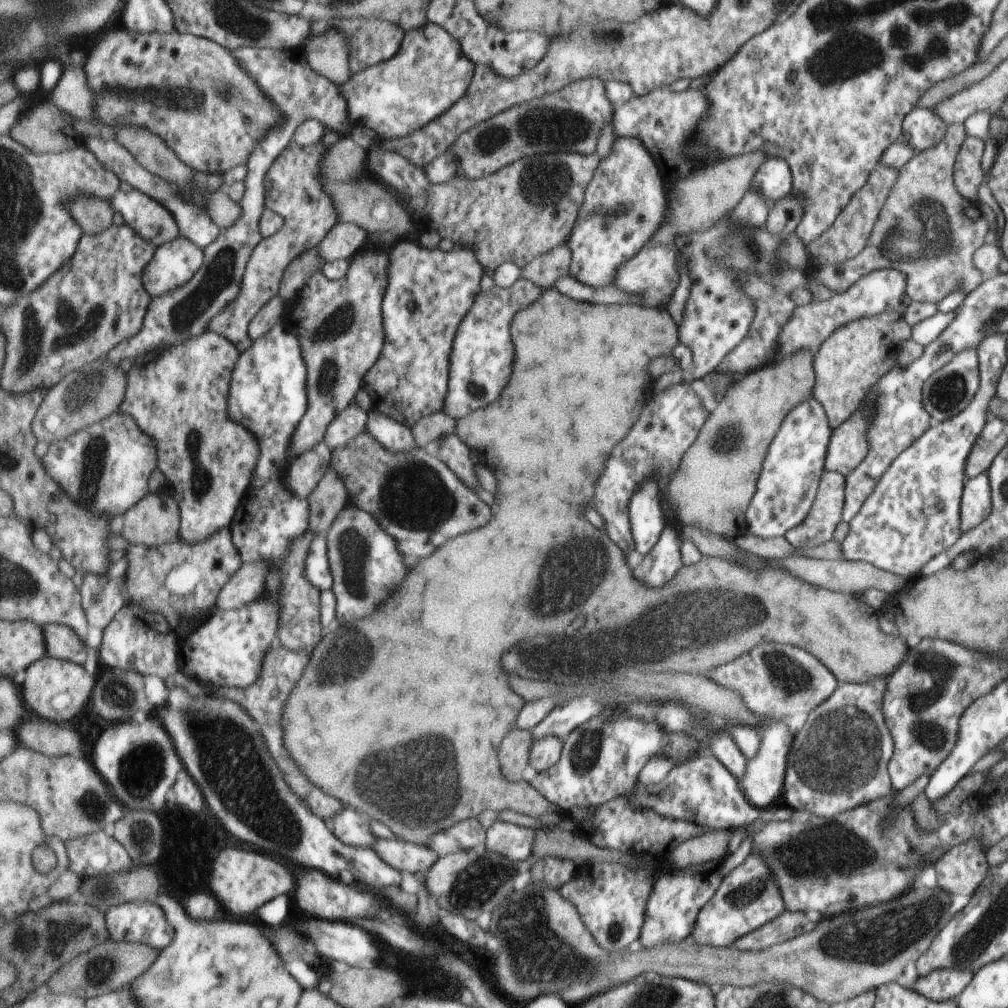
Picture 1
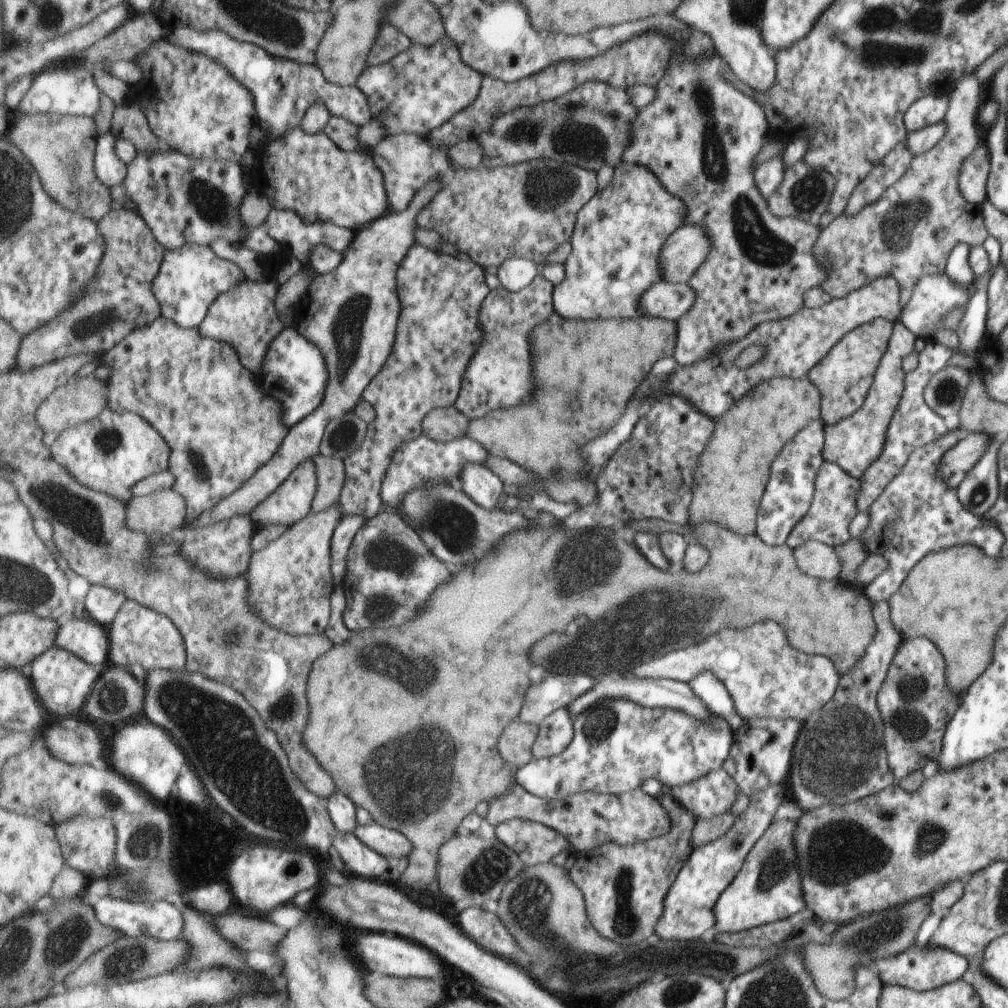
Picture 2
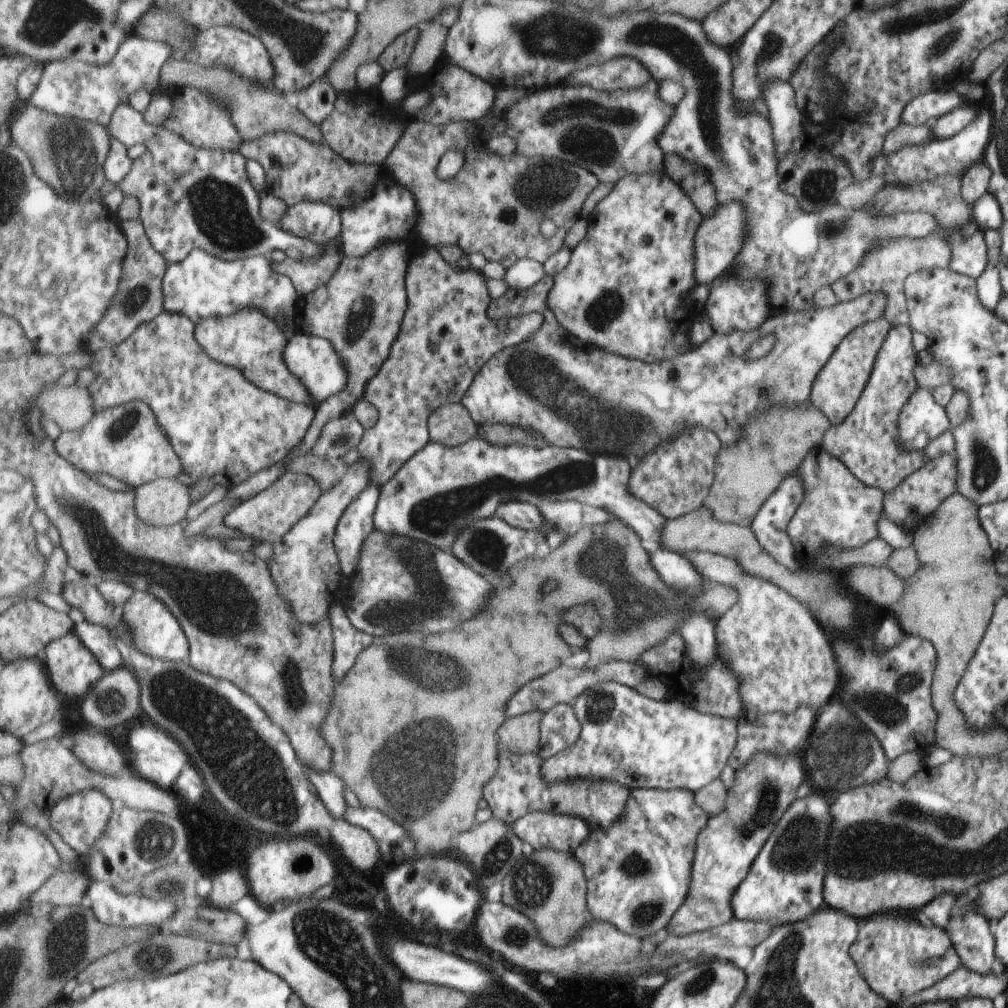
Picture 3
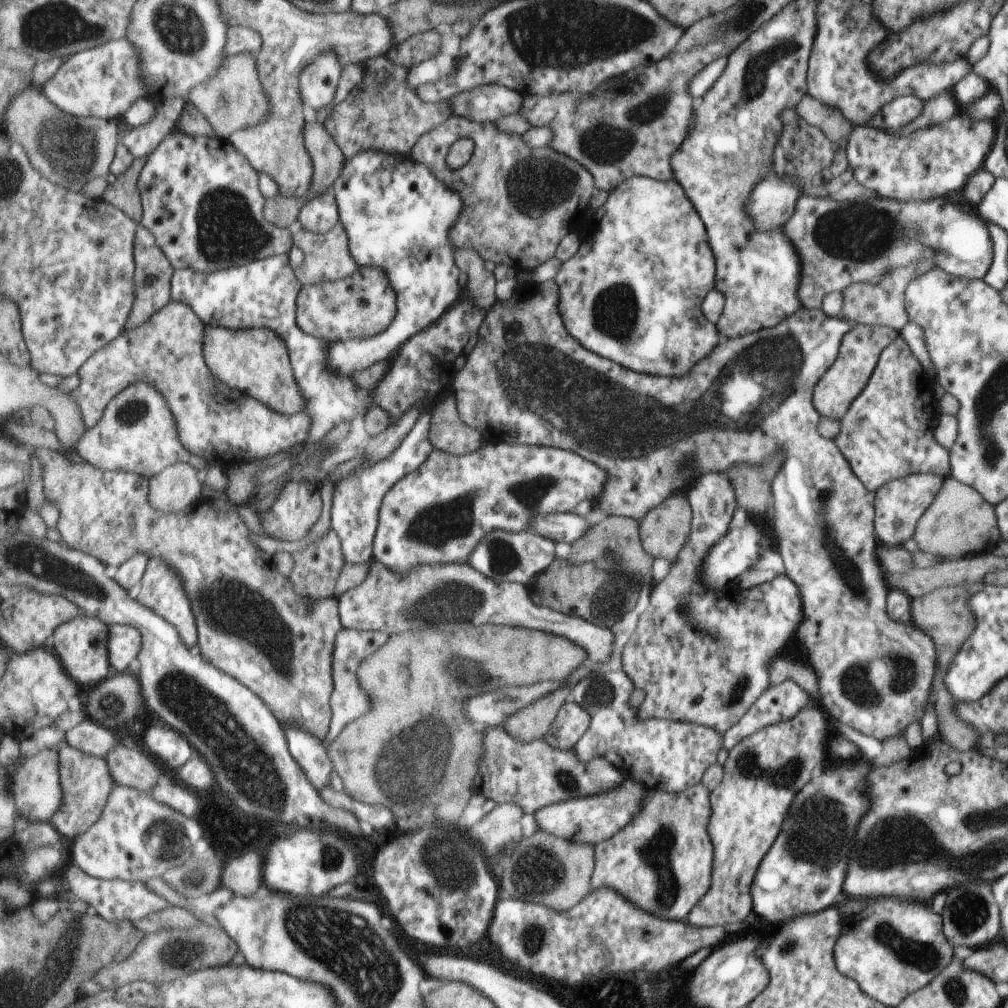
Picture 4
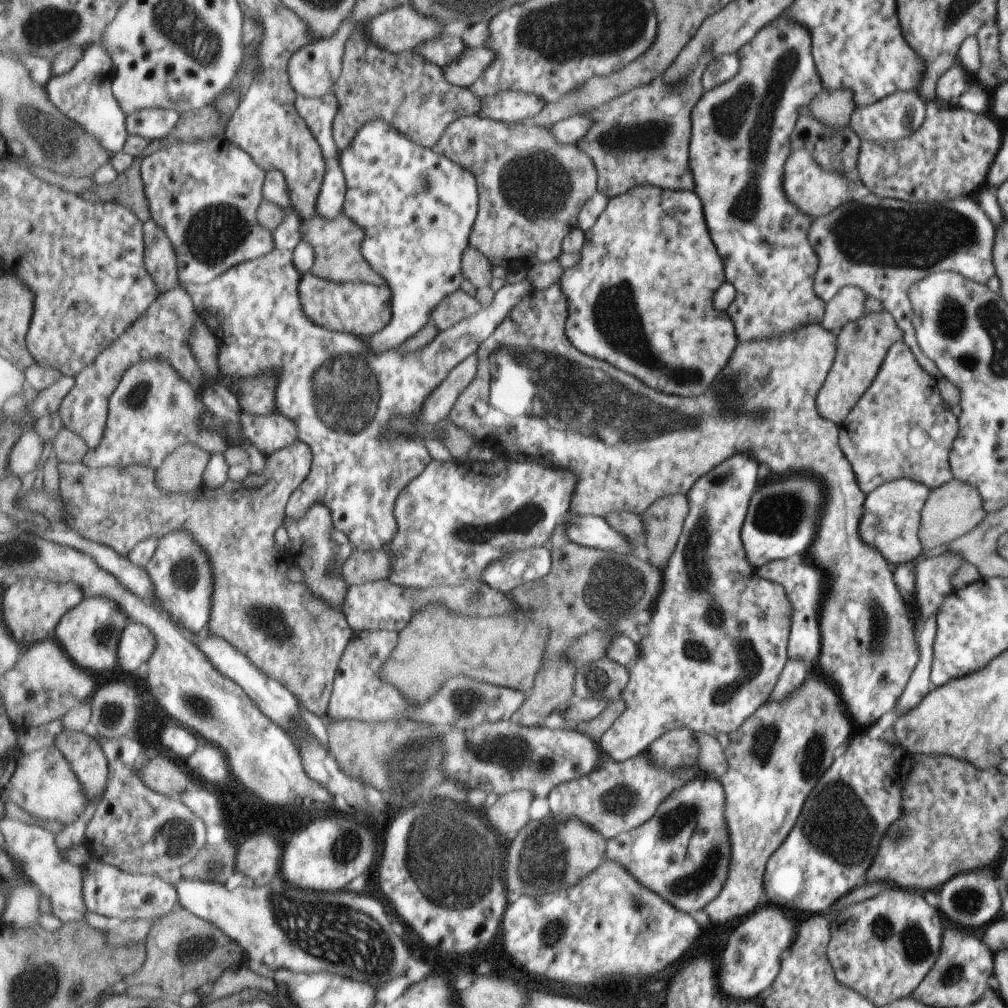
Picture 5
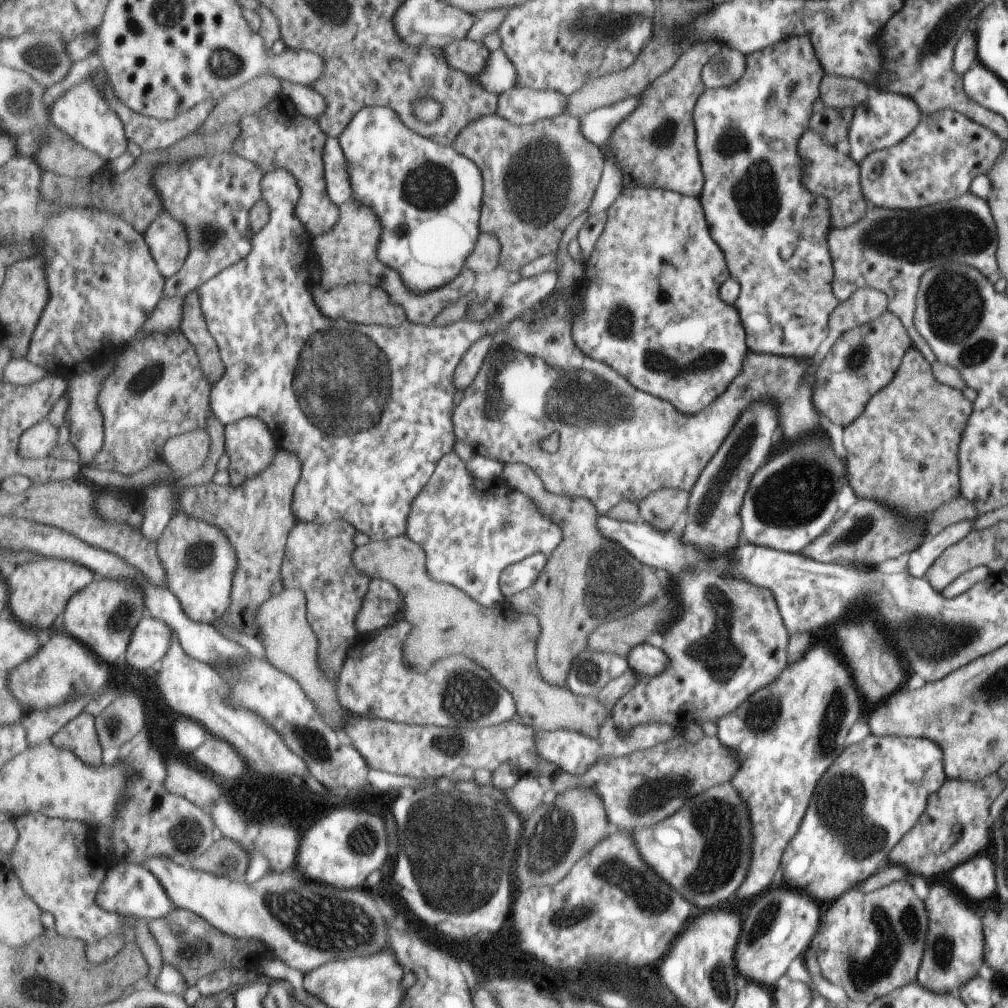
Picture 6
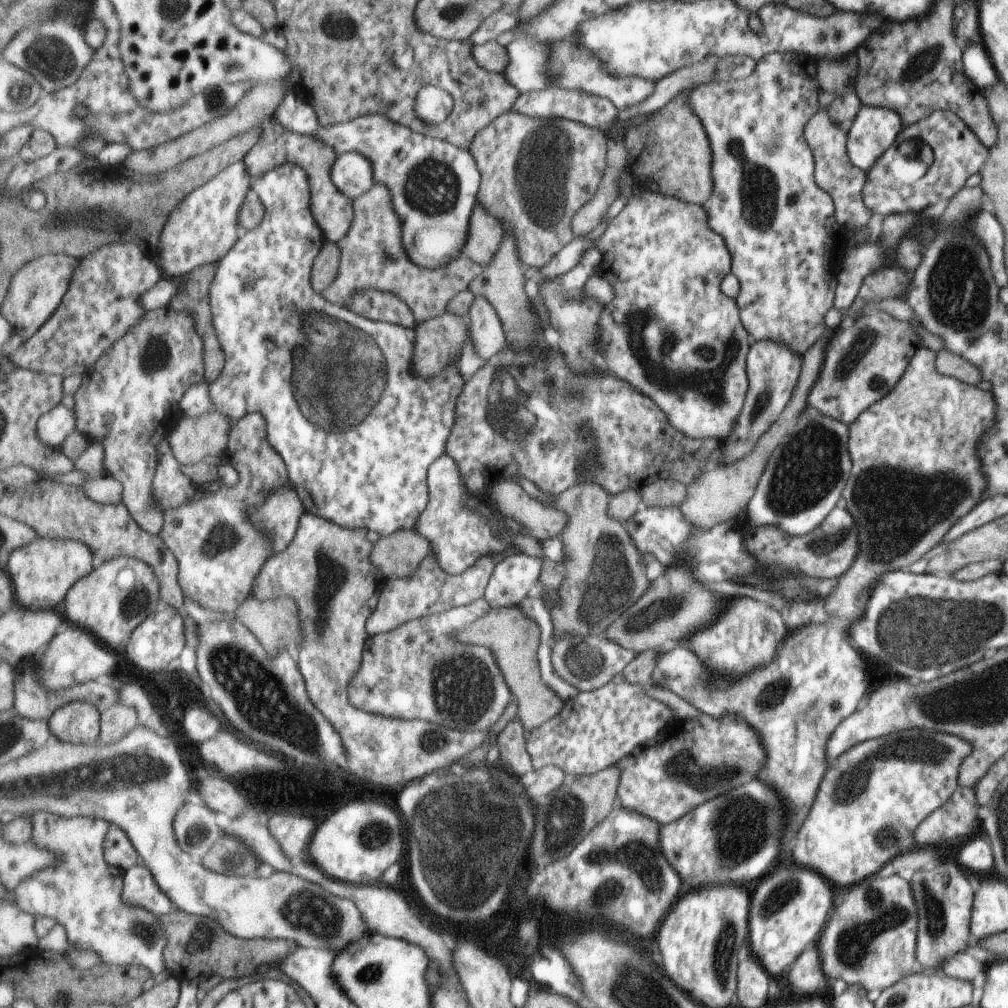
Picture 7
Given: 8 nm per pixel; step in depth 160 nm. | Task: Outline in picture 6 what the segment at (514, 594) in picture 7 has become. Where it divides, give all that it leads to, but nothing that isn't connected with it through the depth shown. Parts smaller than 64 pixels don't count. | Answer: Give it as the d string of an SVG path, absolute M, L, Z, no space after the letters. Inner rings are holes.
M536 553L522 562L511 564L511 567L503 572L500 580L504 597L508 600L510 596L531 588L537 582L537 578L541 576L541 572L545 570L548 559L547 555Z

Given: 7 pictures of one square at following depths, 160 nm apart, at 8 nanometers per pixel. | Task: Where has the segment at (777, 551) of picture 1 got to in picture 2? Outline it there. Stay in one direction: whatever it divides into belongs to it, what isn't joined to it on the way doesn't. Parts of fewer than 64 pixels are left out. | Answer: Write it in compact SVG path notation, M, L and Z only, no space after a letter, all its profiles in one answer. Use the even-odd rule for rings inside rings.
M805 541L791 549L798 568L807 576L821 580L833 580L841 571L841 565L833 547L822 542Z

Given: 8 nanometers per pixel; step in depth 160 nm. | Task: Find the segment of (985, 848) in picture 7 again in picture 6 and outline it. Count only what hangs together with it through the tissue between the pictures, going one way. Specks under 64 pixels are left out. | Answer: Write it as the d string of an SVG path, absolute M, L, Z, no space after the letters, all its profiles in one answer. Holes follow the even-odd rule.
M973 856L949 872L949 882L967 896L969 902L983 902L995 894L994 872L991 860Z

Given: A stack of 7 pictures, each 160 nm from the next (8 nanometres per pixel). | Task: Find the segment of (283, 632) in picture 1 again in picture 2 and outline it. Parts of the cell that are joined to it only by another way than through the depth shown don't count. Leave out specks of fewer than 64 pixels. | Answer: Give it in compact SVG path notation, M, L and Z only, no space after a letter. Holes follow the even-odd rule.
M338 504L320 513L312 510L303 520L295 523L285 535L274 540L268 548L253 553L245 576L250 585L248 603L257 617L273 628L298 637L325 634L332 615L330 598L335 586L331 570L331 541L342 518Z

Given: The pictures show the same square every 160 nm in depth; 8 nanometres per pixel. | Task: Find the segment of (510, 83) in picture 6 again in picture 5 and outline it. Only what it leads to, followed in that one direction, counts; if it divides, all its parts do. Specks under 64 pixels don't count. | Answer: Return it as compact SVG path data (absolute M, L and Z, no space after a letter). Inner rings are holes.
M467 47L462 57L442 68L445 79L450 84L470 88L492 64L495 54L484 47Z

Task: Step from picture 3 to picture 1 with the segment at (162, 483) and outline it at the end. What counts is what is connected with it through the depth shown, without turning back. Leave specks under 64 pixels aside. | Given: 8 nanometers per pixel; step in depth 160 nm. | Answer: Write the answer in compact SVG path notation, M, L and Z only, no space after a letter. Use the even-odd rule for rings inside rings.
M152 492L123 520L120 536L129 544L159 547L179 540L182 512L174 497Z

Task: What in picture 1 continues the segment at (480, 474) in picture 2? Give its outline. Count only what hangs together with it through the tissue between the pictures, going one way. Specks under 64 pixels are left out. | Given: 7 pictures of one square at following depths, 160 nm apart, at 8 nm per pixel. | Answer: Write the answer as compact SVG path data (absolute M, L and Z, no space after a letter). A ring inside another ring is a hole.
M456 433L443 437L434 448L438 458L447 464L456 476L473 490L481 487L474 470L475 462L471 458L471 449Z

